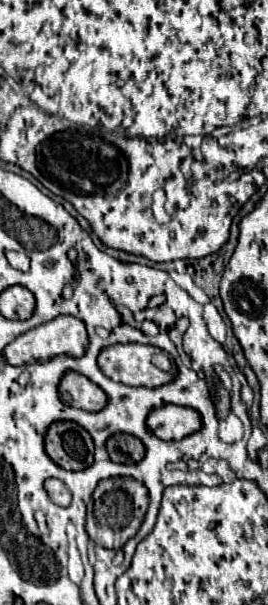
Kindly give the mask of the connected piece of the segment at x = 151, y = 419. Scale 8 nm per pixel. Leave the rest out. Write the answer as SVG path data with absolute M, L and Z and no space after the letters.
M169 403L149 413L147 429L155 437L165 439L165 441L183 439L201 429L201 417L191 407L179 407L179 405Z

